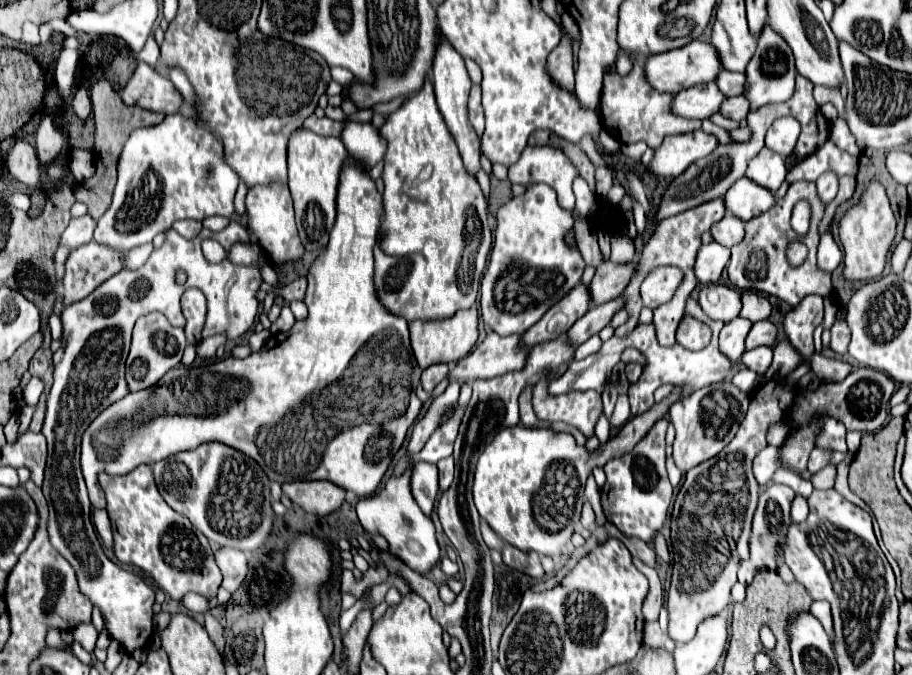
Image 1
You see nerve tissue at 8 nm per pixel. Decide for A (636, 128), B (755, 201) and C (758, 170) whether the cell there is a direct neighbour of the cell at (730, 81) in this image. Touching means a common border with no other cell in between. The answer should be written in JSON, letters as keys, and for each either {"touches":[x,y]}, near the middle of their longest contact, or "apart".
{"A":"apart","B":"apart","C":"apart"}

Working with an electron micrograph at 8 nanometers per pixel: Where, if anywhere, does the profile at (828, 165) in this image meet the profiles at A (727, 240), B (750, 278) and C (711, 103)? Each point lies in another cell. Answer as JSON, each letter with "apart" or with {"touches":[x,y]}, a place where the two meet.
{"A":"apart","B":{"touches":[803,180]},"C":"apart"}

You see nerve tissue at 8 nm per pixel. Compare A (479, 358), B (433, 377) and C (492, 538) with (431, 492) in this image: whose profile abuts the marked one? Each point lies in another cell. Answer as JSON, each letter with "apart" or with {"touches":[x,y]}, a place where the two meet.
{"A":"apart","B":"apart","C":"apart"}

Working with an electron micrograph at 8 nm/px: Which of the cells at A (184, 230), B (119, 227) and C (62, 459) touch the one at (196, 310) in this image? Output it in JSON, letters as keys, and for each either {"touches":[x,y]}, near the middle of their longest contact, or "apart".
{"A":"apart","B":"apart","C":{"touches":[205,307]}}

